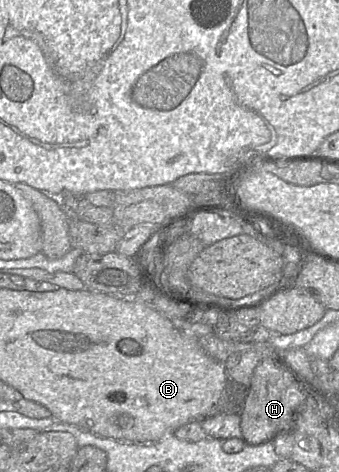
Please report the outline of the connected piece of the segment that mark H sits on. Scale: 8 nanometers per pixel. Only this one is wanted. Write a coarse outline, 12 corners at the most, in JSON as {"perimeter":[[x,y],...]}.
{"perimeter":[[261,362],[243,410],[246,444],[291,431],[308,395],[292,371]]}

